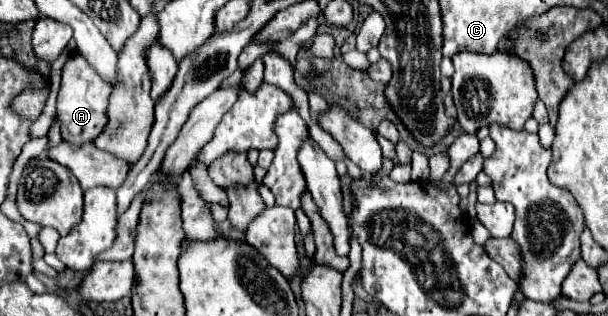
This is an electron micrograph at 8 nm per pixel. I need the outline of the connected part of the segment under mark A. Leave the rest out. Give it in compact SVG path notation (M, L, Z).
M73 53L69 61L63 67L61 87L57 95L57 119L61 123L61 137L69 145L83 145L93 143L105 129L109 117L107 117L107 105L109 105L111 87L97 77L97 73L89 67L85 59L79 57L79 53Z

